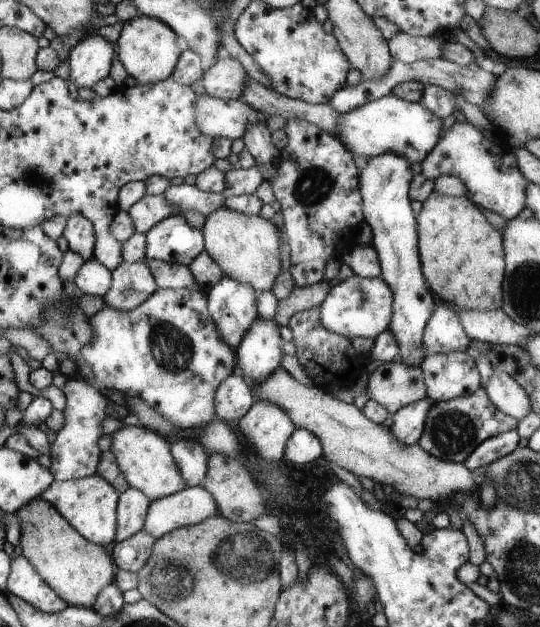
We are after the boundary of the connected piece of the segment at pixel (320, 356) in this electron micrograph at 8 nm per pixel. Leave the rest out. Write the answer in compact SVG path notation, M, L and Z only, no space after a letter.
M316 304L295 313L290 317L289 325L293 333L292 342L296 359L301 367L312 377L314 386L336 397L342 389L351 387L354 381L363 374L364 369L368 369L368 362L358 355L351 337L332 333L322 325L321 305Z

